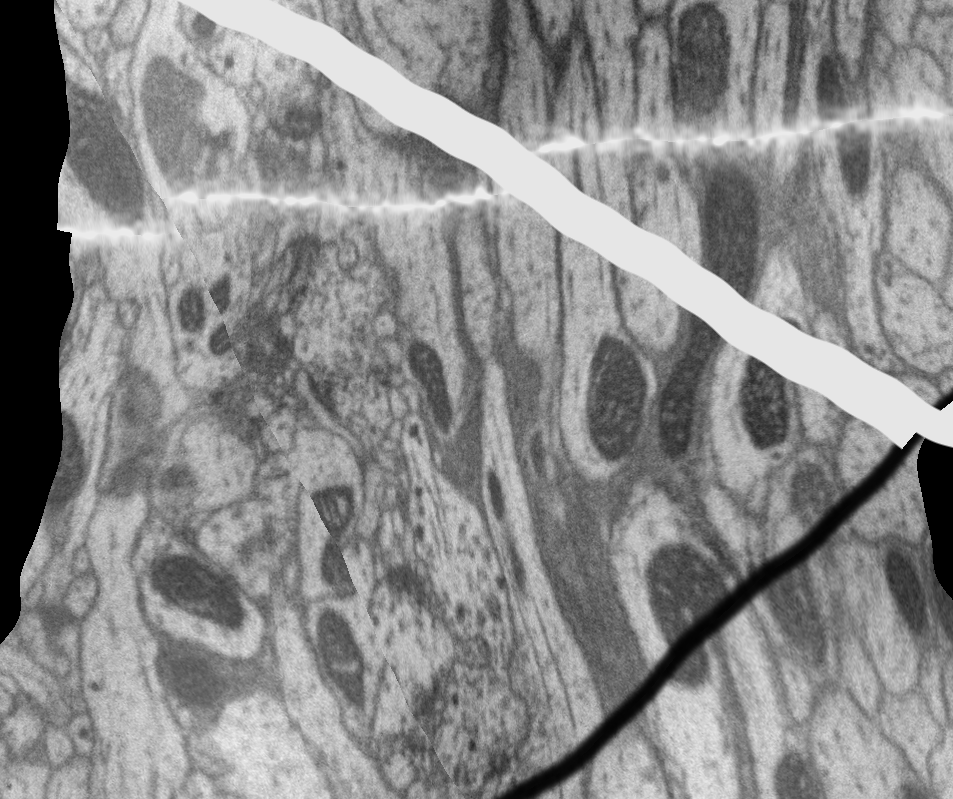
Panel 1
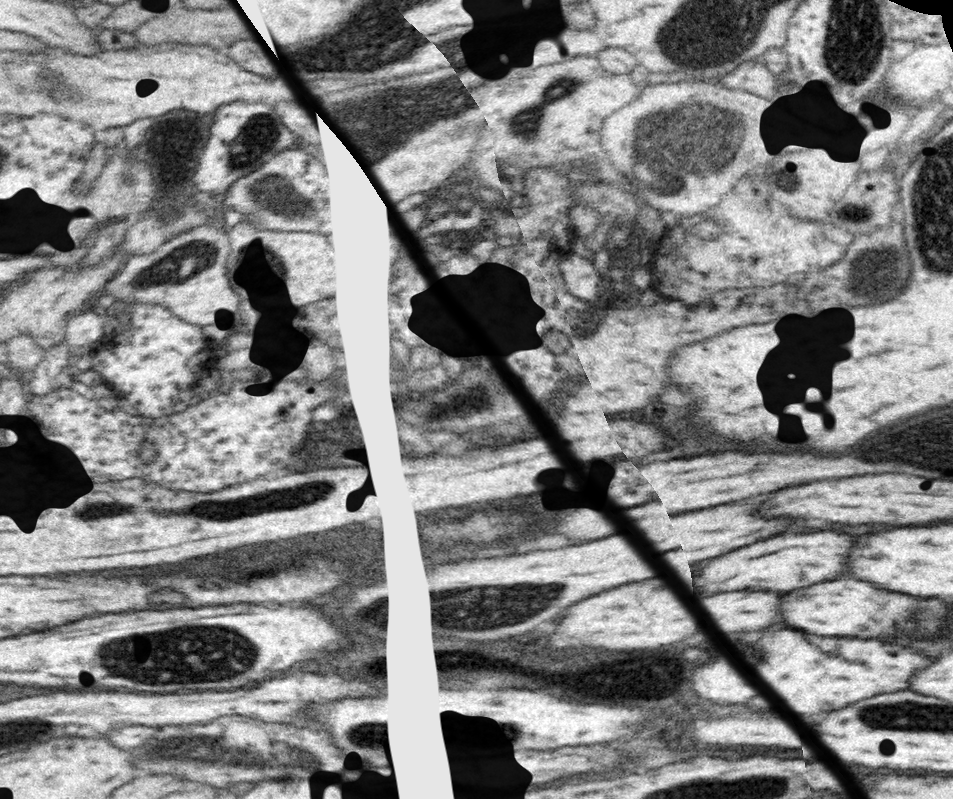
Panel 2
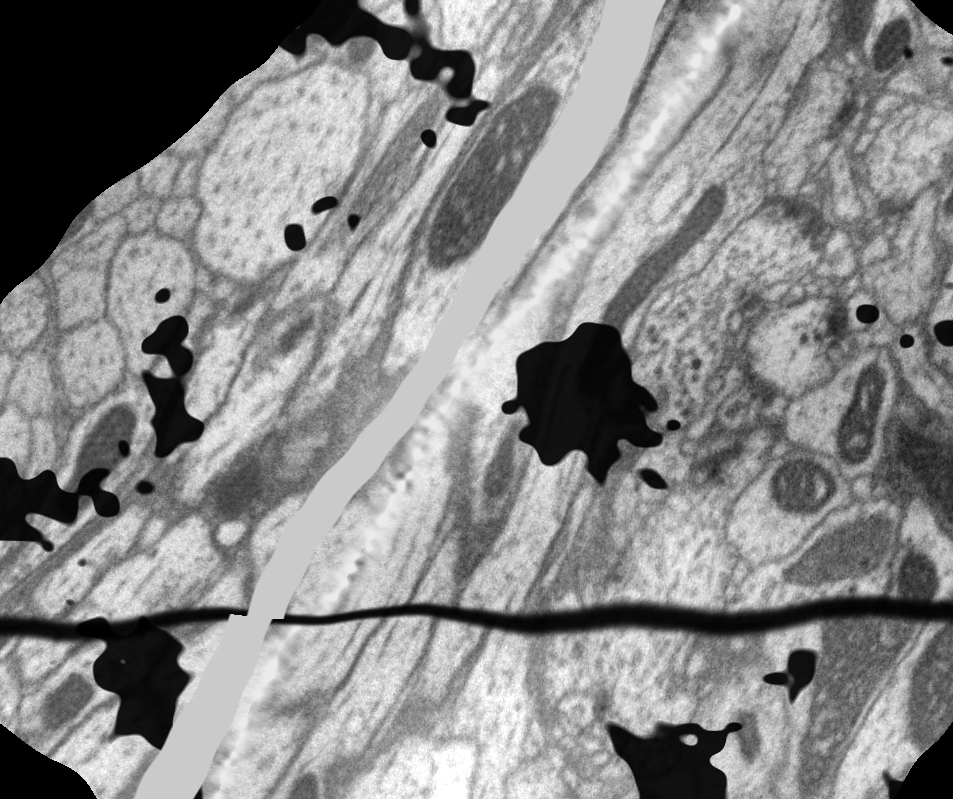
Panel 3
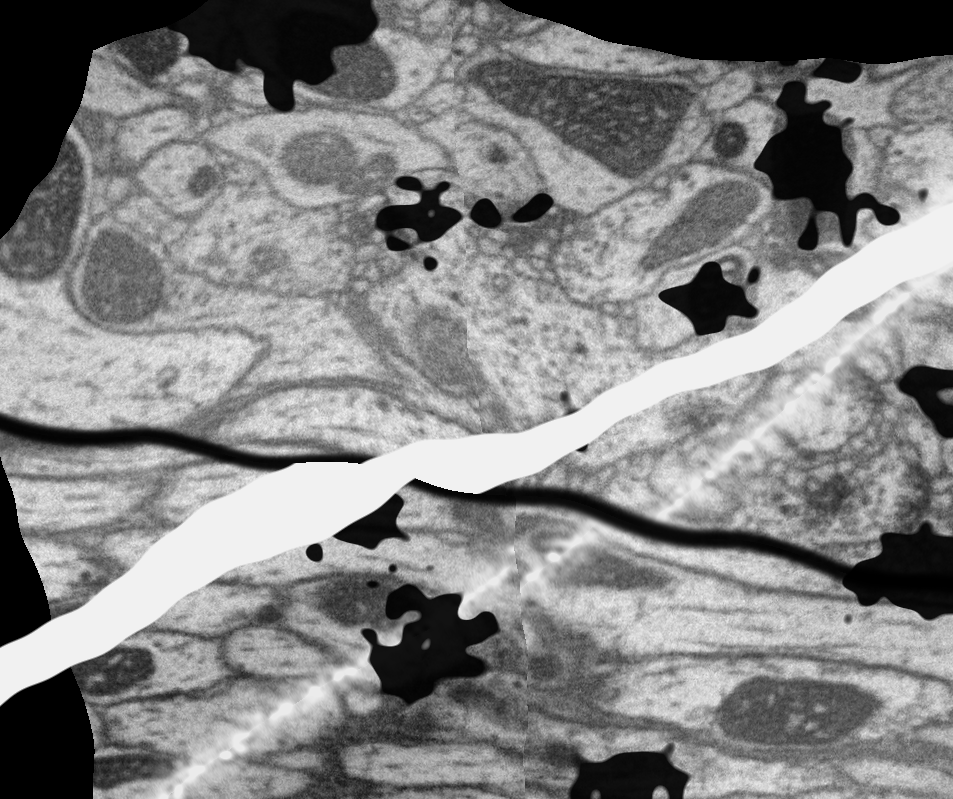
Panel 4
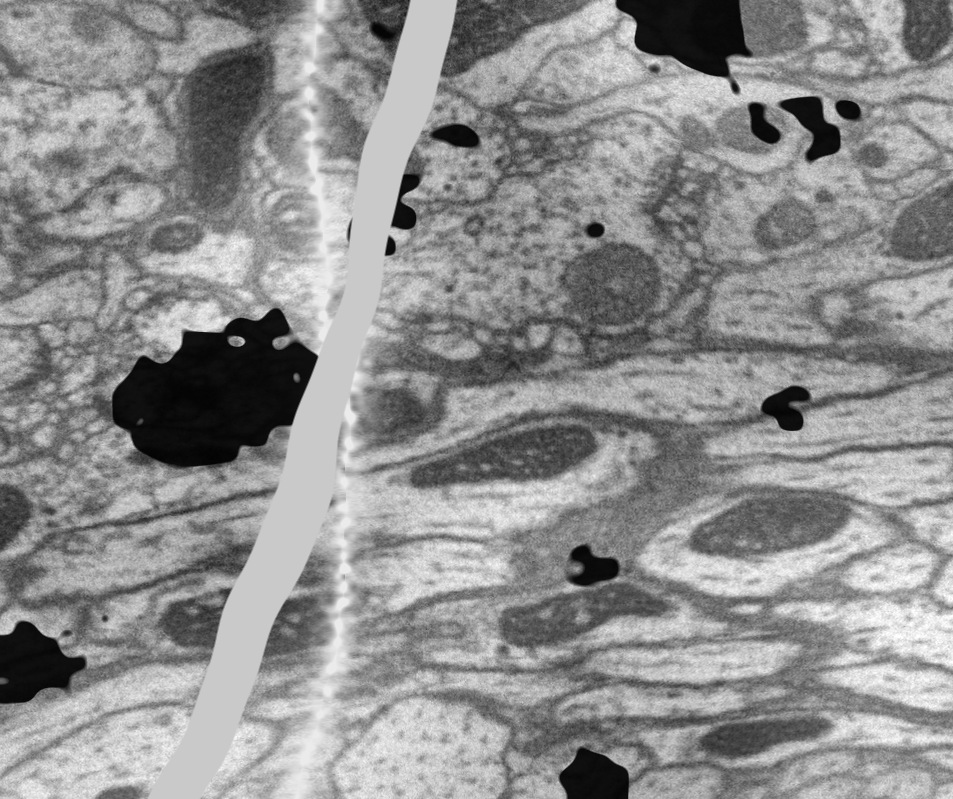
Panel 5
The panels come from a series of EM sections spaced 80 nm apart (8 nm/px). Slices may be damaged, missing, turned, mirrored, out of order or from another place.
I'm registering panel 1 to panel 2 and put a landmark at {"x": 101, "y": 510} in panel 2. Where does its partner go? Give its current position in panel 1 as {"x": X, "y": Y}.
{"x": 537, "y": 702}

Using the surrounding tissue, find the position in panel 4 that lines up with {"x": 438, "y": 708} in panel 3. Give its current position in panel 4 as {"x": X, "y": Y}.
{"x": 282, "y": 396}

